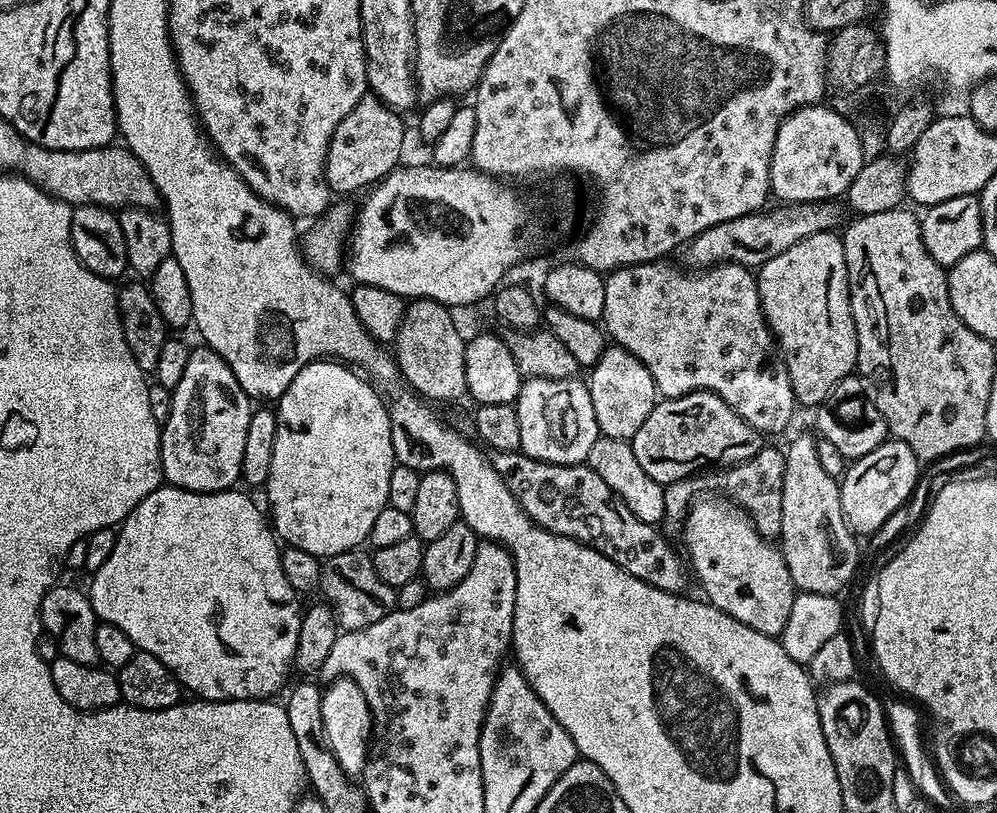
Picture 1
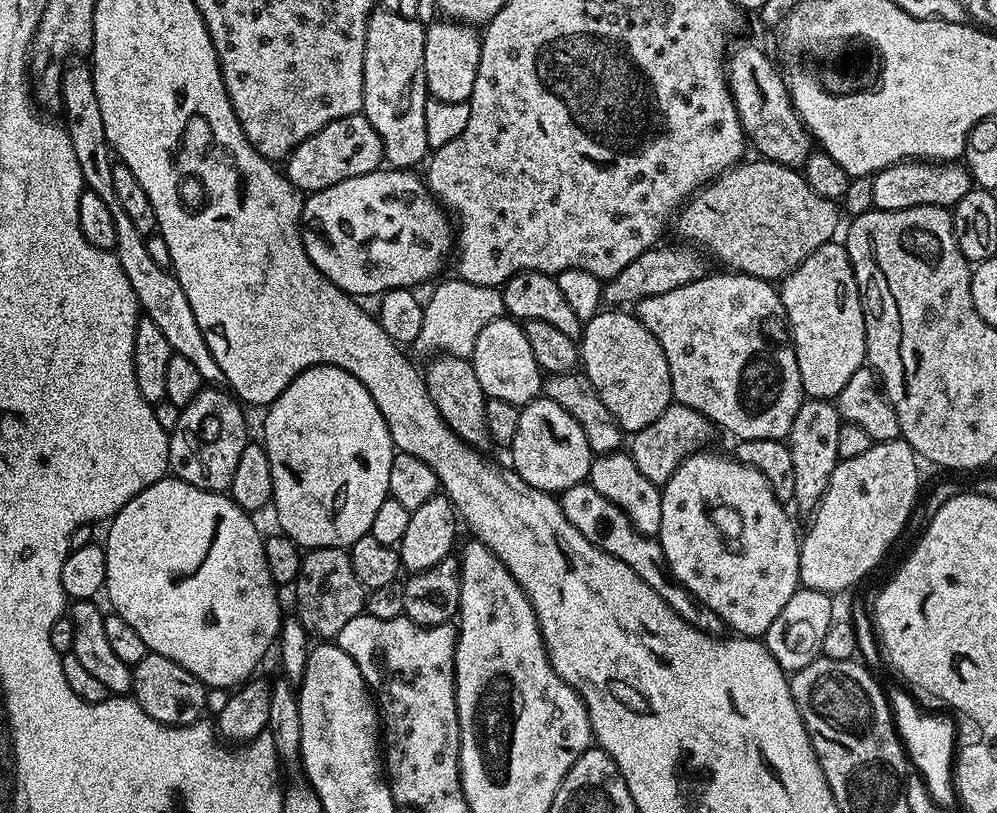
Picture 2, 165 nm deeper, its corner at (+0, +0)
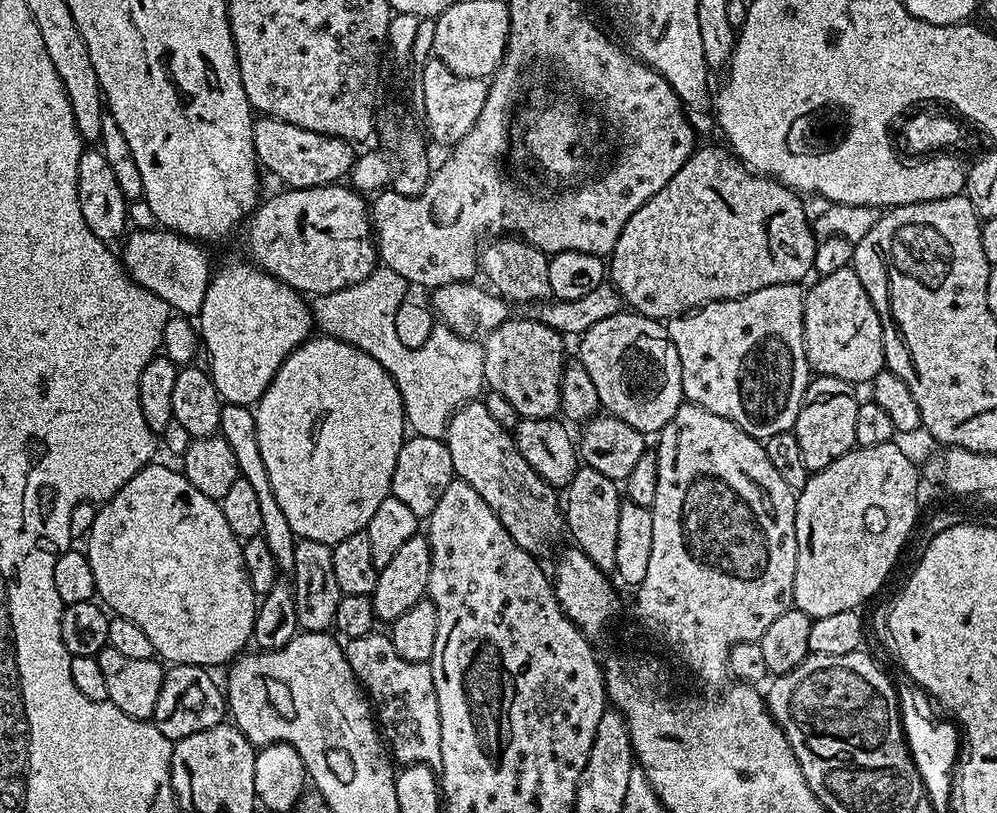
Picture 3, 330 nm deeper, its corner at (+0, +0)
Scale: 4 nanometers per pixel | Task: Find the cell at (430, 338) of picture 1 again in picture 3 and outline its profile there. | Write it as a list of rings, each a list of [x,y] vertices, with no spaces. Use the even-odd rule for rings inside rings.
[[[479,399],[471,400],[452,413],[442,437],[450,450],[456,476],[465,480],[482,497],[482,502],[494,510],[498,522],[527,552],[541,554],[556,539],[566,525],[557,489],[546,483],[522,458],[513,433],[494,422],[490,410]]]

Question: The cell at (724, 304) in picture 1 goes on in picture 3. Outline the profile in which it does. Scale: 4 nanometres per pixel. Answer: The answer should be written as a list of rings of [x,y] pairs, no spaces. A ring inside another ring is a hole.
[[[800,284],[766,286],[742,298],[712,300],[667,321],[668,339],[674,342],[682,366],[685,401],[734,422],[761,442],[768,440],[770,434],[793,431],[810,379],[804,349],[804,293]]]

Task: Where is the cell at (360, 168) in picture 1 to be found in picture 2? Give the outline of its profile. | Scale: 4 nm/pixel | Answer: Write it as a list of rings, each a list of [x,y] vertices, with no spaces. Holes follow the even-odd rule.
[[[357,114],[338,118],[302,141],[288,155],[286,175],[288,181],[300,189],[301,193],[311,194],[326,186],[346,182],[346,178],[358,178],[358,174],[375,172],[384,163],[384,147],[382,138],[378,138],[378,130],[370,126],[363,114]]]

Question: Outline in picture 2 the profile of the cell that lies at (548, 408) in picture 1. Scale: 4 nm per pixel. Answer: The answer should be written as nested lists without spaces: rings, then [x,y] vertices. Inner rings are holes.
[[[537,398],[520,408],[518,434],[510,446],[511,467],[530,486],[543,492],[559,494],[575,484],[587,481],[594,454],[582,434],[582,426],[558,402]]]

